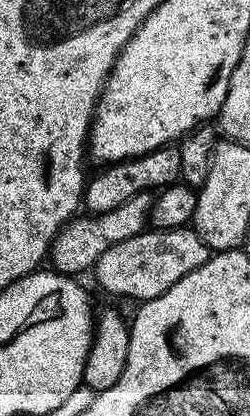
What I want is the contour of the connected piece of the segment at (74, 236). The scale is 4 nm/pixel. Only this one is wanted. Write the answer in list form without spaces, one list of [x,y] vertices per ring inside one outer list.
[[[146,192],[131,196],[131,200],[123,200],[119,208],[111,208],[111,212],[102,214],[86,213],[85,218],[74,216],[66,222],[55,236],[49,249],[48,265],[58,274],[81,276],[93,265],[104,259],[107,248],[115,248],[115,244],[123,244],[123,240],[131,240],[131,236],[139,236],[149,226],[149,213],[154,195]]]

